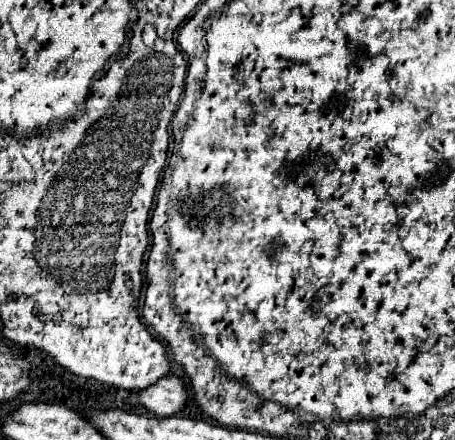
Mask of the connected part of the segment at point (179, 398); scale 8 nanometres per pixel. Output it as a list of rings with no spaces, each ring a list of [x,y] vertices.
[[[163,377],[139,391],[139,403],[157,417],[175,415],[187,401],[187,389],[179,377]]]

